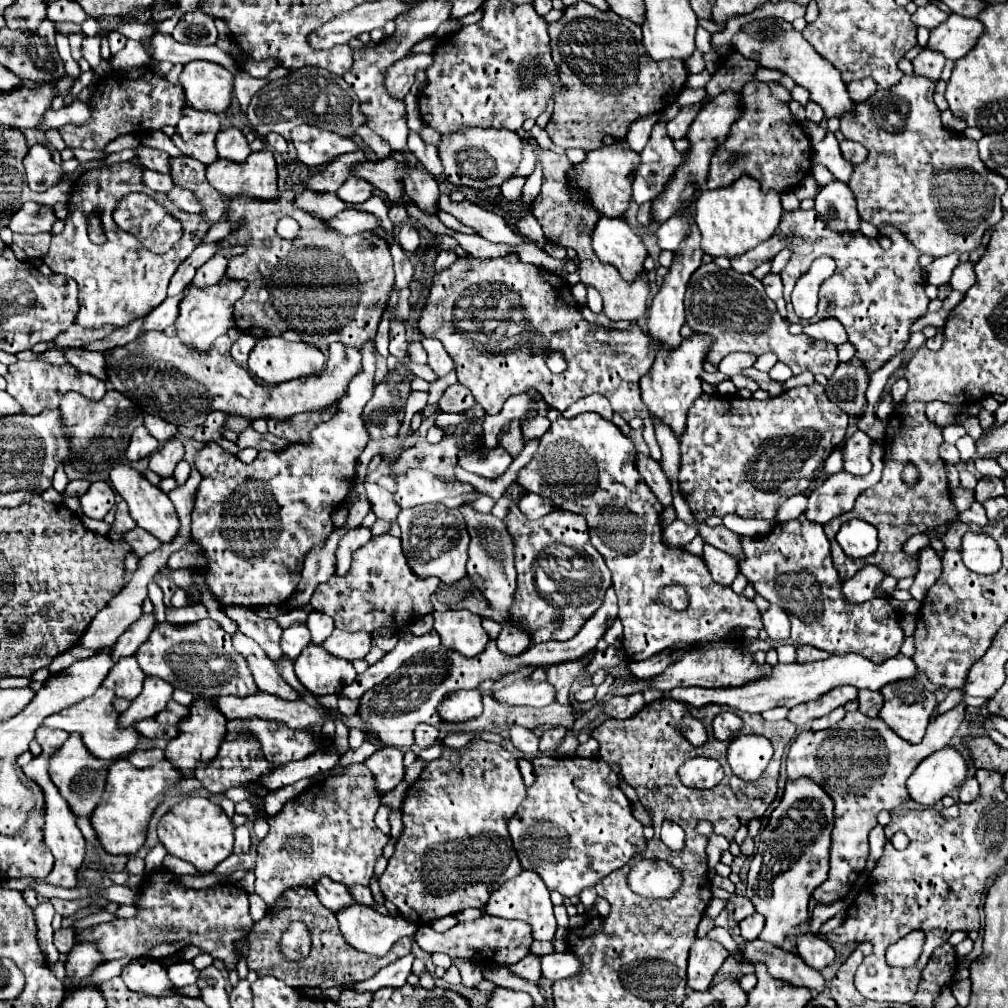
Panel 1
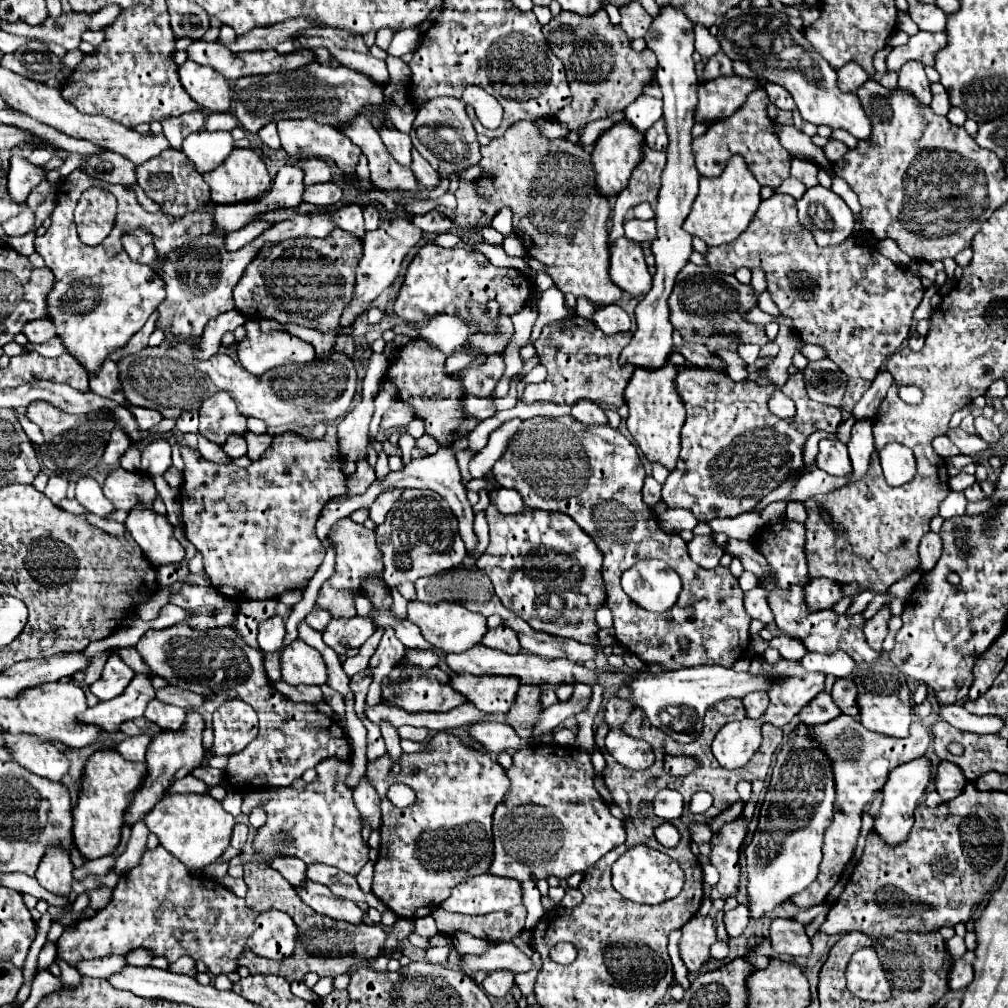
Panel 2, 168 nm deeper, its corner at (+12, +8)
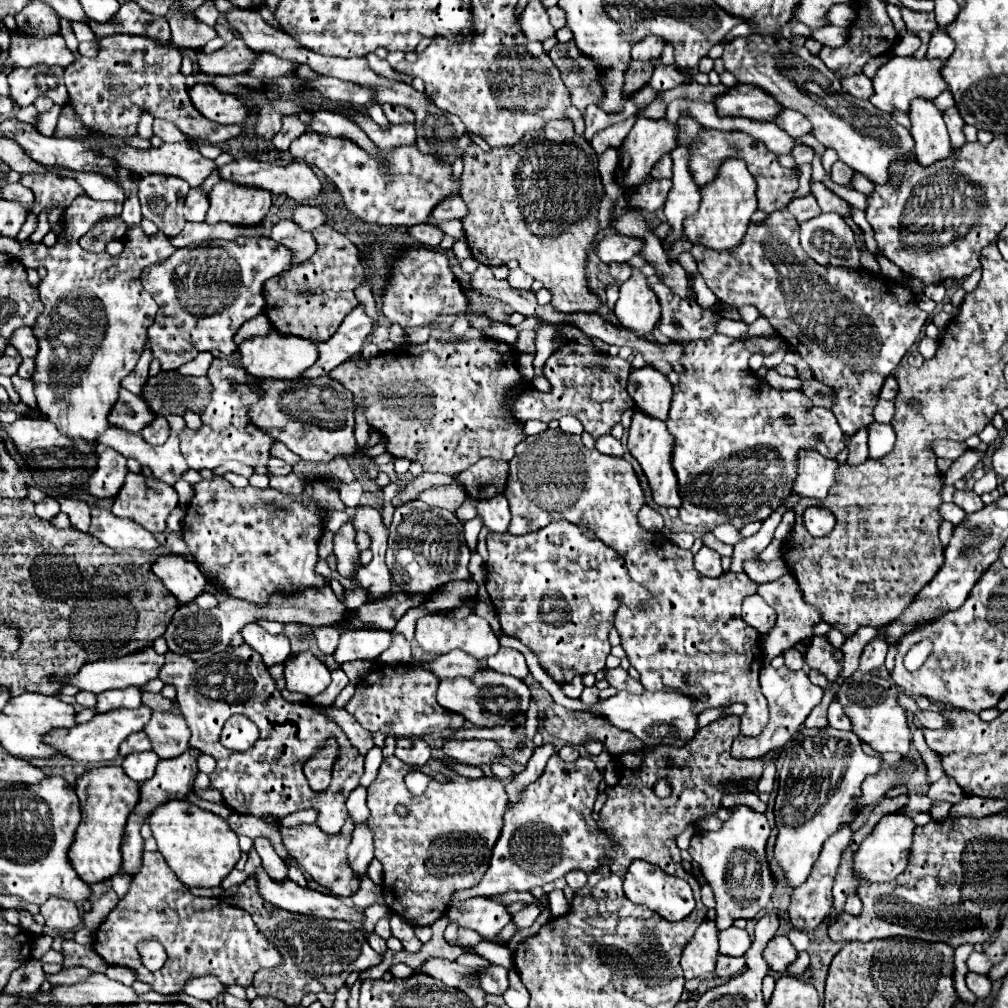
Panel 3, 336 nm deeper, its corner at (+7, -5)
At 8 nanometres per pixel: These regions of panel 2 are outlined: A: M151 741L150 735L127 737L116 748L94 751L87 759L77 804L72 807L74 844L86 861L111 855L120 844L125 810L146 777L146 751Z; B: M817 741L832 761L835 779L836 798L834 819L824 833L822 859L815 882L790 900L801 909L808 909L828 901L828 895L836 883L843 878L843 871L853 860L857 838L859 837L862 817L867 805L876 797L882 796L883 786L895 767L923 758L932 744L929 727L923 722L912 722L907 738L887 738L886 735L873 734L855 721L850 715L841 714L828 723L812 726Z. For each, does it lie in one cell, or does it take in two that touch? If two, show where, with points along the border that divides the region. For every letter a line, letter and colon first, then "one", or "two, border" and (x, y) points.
A: two, border (116, 748), (127, 760), (145, 762)
B: one

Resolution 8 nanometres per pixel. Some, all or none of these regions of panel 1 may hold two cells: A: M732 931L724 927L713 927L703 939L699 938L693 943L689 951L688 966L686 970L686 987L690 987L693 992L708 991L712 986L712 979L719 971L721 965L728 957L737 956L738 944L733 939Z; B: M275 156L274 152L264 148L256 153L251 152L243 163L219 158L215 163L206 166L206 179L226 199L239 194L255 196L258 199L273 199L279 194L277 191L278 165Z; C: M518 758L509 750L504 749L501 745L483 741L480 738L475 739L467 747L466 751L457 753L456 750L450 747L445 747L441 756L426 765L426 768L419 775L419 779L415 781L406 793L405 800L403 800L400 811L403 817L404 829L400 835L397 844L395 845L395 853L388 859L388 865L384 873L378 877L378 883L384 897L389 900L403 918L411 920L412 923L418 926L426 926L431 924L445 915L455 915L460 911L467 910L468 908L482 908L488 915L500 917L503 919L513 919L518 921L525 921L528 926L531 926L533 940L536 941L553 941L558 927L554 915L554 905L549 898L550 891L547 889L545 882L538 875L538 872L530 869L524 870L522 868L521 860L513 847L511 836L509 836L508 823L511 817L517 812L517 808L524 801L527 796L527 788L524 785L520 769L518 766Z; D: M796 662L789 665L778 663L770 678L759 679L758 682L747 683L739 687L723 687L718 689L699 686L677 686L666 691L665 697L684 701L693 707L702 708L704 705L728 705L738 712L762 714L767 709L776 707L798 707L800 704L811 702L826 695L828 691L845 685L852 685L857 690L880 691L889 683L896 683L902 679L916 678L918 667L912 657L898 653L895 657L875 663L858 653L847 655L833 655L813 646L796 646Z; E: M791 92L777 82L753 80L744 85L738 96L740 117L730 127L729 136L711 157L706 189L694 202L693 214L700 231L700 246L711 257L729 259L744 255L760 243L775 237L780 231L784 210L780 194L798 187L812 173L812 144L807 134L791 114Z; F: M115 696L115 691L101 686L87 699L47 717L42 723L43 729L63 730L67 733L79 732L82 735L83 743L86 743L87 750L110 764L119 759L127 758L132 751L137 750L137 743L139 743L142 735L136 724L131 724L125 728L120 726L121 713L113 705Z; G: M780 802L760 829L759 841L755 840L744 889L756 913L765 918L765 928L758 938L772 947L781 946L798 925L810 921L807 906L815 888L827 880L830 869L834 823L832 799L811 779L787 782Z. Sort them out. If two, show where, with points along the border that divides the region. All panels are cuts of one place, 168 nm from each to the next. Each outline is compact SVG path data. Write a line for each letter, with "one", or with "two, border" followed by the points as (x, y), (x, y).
A: two, border (706, 937), (720, 942), (730, 955)
B: one
C: two, border (523, 869), (519, 874), (504, 882), (490, 896), (482, 908)
D: two, border (832, 654), (827, 658), (812, 662), (795, 662)
E: two, border (706, 189), (724, 186), (741, 174), (748, 174), (765, 193), (774, 190), (779, 194)
F: one
G: one

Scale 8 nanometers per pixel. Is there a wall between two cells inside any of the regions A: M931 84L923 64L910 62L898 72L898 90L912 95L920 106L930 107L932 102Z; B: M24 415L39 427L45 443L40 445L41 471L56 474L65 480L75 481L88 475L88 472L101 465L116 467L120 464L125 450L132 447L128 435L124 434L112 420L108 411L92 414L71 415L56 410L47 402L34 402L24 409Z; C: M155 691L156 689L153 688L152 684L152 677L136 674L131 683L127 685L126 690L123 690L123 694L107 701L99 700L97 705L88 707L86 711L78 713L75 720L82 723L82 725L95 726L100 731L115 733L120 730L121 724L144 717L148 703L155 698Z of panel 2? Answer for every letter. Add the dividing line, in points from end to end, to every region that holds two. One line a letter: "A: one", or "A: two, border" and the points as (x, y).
A: one
B: two, border (116, 428), (110, 433), (103, 448), (101, 464)
C: one

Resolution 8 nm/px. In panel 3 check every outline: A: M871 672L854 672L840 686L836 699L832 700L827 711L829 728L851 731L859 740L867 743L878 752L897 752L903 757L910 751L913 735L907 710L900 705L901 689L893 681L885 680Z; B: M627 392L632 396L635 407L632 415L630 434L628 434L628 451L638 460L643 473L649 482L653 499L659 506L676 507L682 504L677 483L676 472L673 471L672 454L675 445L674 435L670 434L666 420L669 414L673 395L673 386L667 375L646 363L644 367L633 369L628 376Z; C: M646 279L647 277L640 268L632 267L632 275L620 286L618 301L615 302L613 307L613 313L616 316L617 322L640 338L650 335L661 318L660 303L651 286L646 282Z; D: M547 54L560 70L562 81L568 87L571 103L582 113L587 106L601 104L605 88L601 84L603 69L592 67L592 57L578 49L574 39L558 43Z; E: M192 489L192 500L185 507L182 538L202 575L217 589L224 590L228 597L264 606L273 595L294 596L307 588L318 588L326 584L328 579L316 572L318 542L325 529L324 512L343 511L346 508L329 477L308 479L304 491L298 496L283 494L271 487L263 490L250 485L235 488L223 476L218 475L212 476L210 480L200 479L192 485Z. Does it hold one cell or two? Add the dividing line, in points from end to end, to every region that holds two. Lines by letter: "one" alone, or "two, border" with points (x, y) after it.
A: two, border (836, 699), (840, 702), (845, 715), (850, 721), (851, 730)
B: two, border (635, 407), (654, 418), (664, 421)
C: one
D: one
E: one

